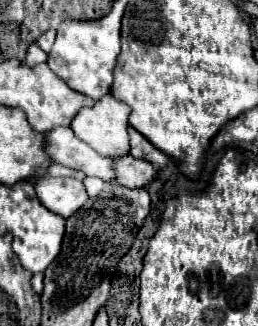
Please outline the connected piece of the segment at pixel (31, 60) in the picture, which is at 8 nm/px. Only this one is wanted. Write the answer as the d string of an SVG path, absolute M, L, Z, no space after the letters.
M32 43L28 47L28 53L26 53L26 63L36 65L36 63L44 63L44 61L46 61L46 53L36 43Z

